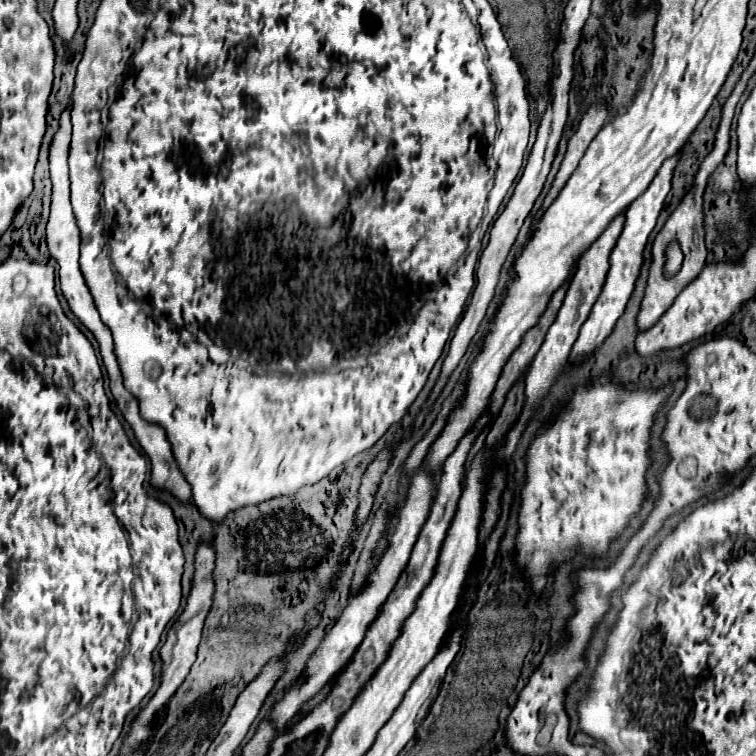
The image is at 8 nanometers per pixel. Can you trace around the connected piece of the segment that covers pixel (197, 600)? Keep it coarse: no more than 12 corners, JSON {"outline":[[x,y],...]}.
{"outline":[[199,540],[193,588],[161,648],[161,686],[121,752],[149,736],[153,714],[195,662],[213,604],[215,548]]}

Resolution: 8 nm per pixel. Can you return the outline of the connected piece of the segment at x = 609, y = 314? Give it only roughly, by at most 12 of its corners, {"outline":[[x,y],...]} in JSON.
{"outline":[[679,154],[627,210],[609,272],[571,360],[583,360],[625,310]]}

